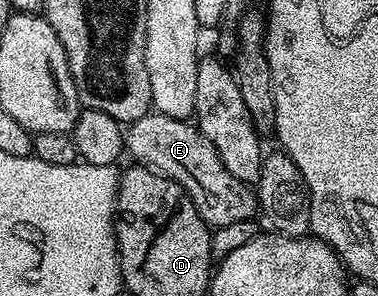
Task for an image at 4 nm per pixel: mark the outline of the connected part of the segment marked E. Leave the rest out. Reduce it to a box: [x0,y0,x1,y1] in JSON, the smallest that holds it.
[125,111,259,227]

